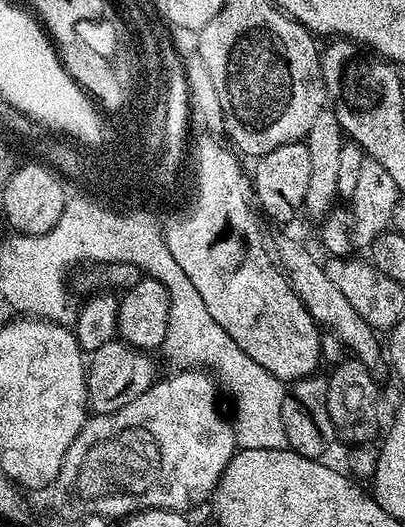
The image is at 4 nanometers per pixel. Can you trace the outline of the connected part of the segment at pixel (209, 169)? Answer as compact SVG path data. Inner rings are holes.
M208 133L193 145L191 142L192 198L185 209L162 221L166 243L198 295L202 295L210 315L214 315L214 323L251 361L266 367L270 375L285 383L313 376L322 365L322 330L306 311L273 254L263 249L261 218L254 208L249 174L240 166L241 158L223 140Z

